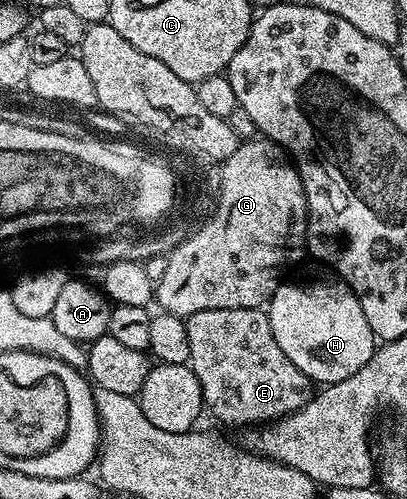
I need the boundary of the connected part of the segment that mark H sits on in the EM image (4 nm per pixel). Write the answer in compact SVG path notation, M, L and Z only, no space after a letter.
M335 281L280 284L265 309L277 347L285 351L287 358L306 377L323 387L341 383L341 379L349 379L349 375L357 375L377 348L376 335L369 327L369 319L365 319L365 311L361 311L355 292L346 284Z

